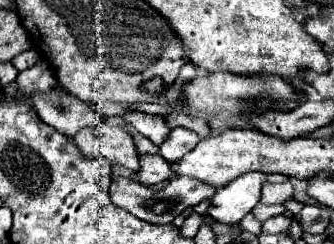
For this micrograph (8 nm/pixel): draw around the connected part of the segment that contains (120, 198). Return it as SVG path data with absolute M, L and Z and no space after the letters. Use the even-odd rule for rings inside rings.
M173 176L163 190L151 190L141 182L129 178L113 178L111 184L111 202L151 224L171 224L175 216L183 214L187 208L197 206L203 200L209 200L213 194L215 194L215 186L209 186L197 178L187 178L187 176Z

